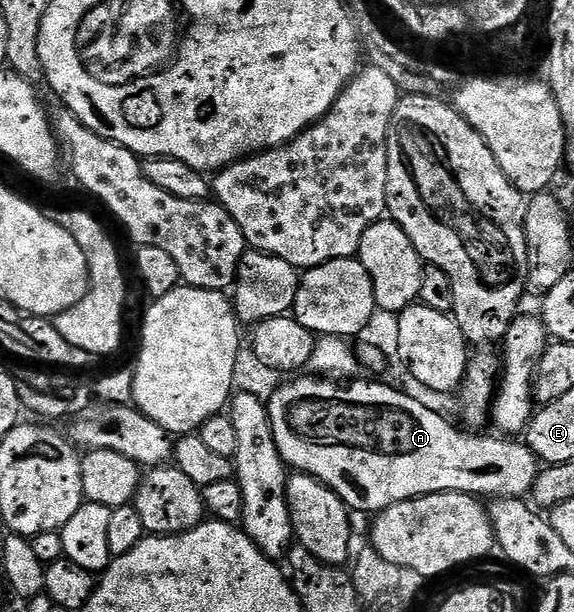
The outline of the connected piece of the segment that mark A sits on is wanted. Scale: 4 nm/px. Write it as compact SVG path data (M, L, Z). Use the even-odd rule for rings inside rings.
M314 374L302 375L287 379L290 381L280 385L271 394L270 400L268 396L276 450L293 471L312 474L355 512L377 514L388 506L437 492L466 492L475 498L522 498L533 489L540 471L540 461L525 443L518 441L517 444L514 441L517 439L482 436L486 434L475 434L461 427L453 428L445 415L420 406L419 402L408 397L393 383L377 384L374 380L363 378L339 382Z

